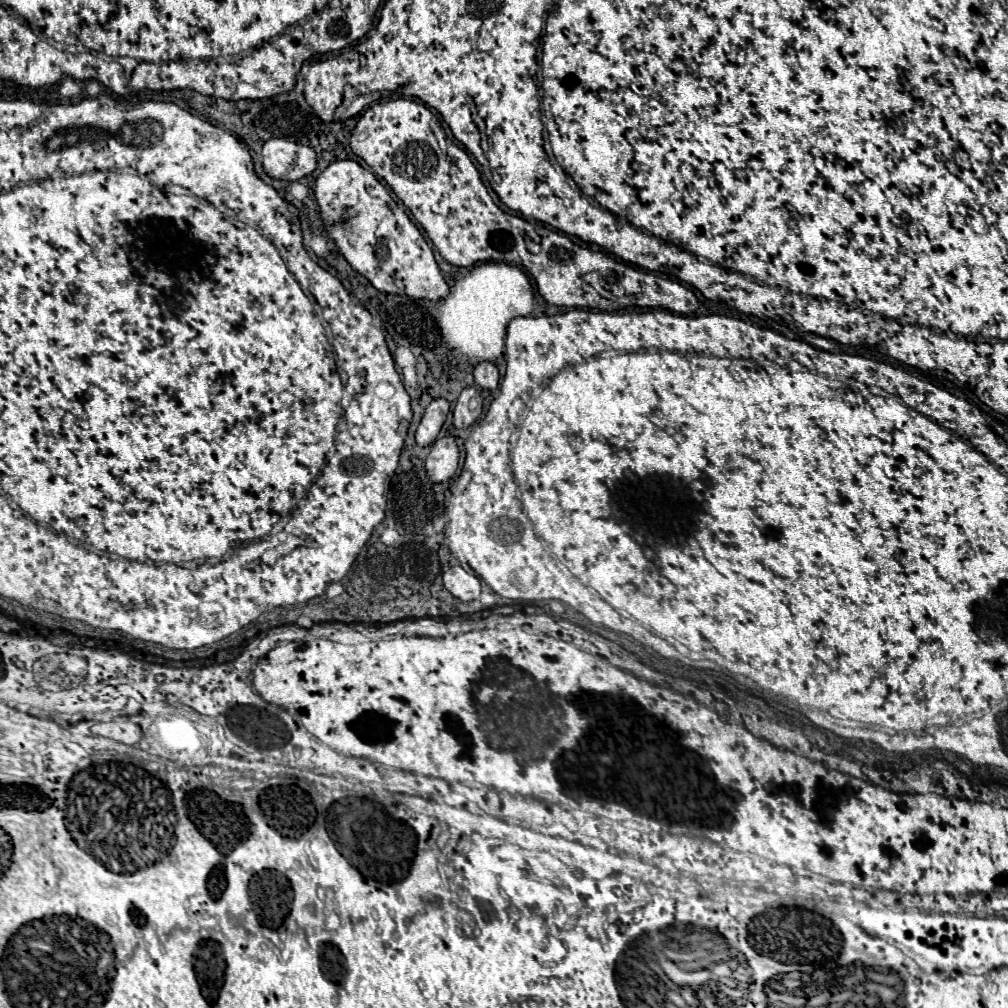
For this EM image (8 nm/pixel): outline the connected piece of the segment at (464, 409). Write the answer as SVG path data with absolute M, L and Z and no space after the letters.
M464 388L454 408L454 428L460 430L472 426L480 414L482 414L482 396L478 394L476 388Z

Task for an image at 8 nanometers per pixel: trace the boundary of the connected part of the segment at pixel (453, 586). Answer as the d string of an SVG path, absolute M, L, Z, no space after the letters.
M452 566L444 572L444 588L462 602L480 598L480 580L474 574L468 574L462 566Z

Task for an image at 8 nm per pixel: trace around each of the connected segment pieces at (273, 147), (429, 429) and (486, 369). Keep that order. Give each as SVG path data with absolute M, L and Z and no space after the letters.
M270 138L262 146L262 166L270 178L294 182L314 172L316 152L284 138Z
M436 398L426 406L426 412L422 416L422 422L416 430L416 444L418 446L430 446L434 444L446 416L450 412L450 406L444 398Z
M480 362L474 368L474 380L476 380L476 386L480 388L496 390L500 376L498 376L498 368L494 366L494 362Z

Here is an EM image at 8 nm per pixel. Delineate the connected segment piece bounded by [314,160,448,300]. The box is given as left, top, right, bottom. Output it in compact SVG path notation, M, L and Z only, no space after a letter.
M336 160L316 178L314 198L318 204L318 214L324 222L322 228L326 236L336 244L338 254L342 254L346 262L358 274L362 274L376 290L386 292L386 294L422 298L422 300L440 300L448 294L448 284L444 282L438 270L432 248L426 244L420 230L412 224L406 212L400 210L398 204L392 200L386 186L378 182L370 170L362 168L354 160Z

